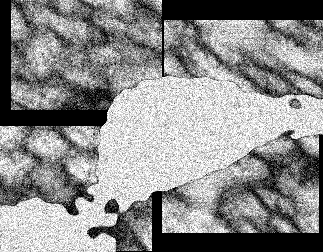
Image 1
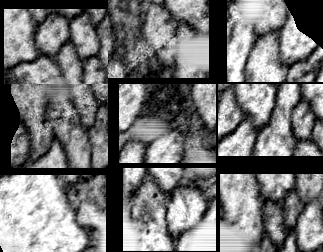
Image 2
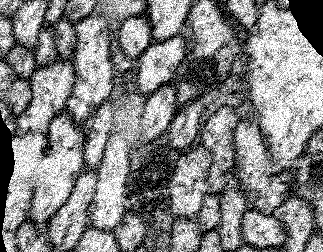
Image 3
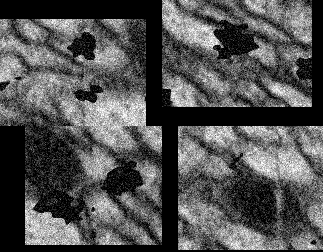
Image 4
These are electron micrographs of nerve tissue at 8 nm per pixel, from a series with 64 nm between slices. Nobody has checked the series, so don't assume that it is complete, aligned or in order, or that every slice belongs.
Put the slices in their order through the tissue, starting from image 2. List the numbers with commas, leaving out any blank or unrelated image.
2, 3, 1, 4

